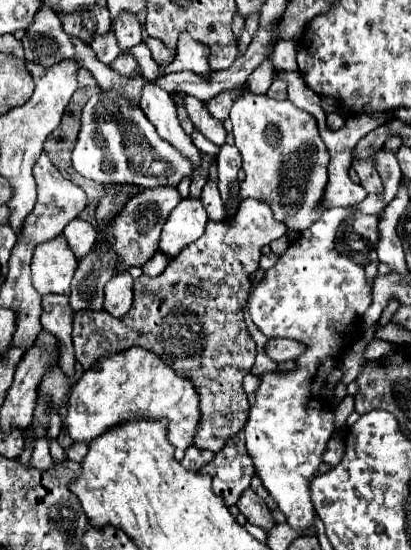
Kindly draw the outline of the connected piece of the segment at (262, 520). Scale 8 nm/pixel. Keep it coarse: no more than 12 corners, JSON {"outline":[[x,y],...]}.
{"outline":[[251,489],[237,501],[249,523],[271,531],[277,525],[265,501]]}

